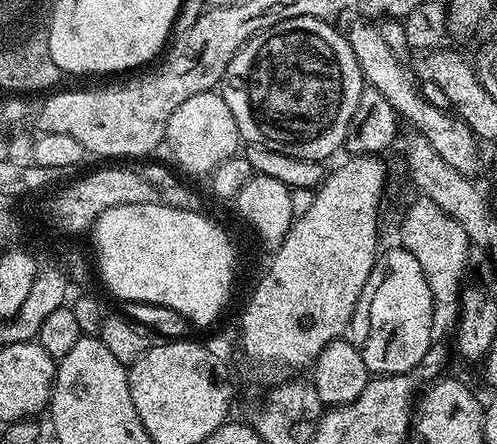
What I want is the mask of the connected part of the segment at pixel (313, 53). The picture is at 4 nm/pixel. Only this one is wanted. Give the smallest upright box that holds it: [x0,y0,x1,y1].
[219,17,367,161]

